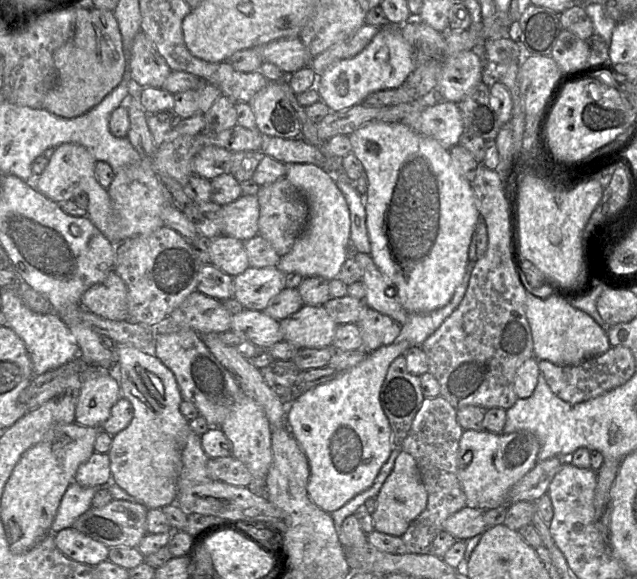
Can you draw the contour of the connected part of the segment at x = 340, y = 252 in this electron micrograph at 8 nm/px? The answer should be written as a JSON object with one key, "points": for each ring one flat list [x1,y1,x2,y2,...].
{"points":[[311,163,286,164,287,178,298,188,309,205,309,218,304,231,295,240,292,249,275,266,282,272,298,273,304,278,320,276,335,279,348,257,350,244,350,211,343,193,333,177,323,168]]}

